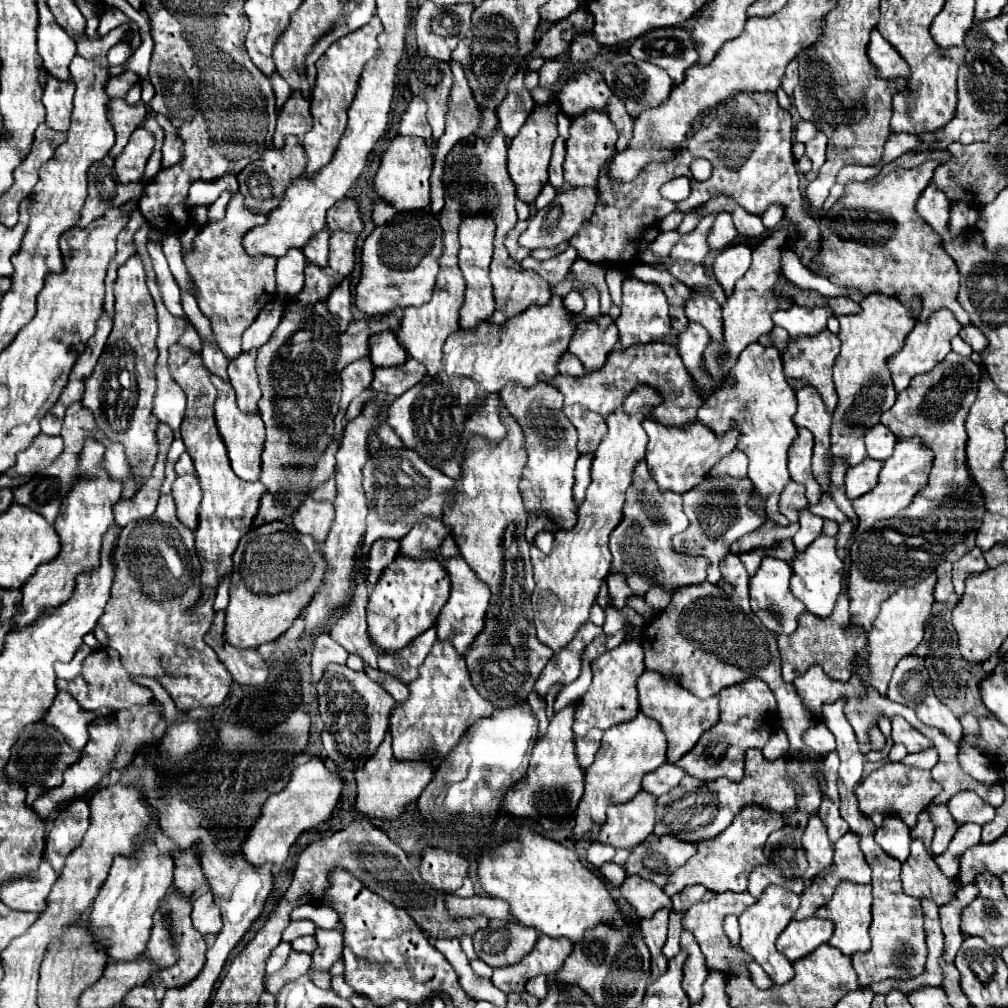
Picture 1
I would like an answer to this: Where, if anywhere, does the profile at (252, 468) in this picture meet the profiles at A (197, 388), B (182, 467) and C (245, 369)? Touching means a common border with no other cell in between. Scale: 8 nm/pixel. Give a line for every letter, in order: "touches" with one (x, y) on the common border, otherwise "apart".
A: touches (221, 436)
B: apart
C: touches (236, 401)

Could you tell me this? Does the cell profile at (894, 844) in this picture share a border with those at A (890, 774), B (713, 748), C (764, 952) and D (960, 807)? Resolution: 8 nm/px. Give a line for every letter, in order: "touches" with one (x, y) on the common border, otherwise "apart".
A: touches (898, 816)
B: apart
C: apart
D: apart

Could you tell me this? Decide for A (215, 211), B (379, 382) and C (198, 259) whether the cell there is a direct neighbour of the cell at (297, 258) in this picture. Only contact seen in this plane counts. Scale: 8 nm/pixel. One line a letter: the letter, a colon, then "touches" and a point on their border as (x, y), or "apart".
A: apart
B: apart
C: touches (274, 279)

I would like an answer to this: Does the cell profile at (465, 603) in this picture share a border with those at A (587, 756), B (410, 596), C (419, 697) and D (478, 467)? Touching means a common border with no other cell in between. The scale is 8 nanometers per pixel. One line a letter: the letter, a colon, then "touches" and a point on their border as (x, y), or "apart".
A: apart
B: touches (449, 591)
C: touches (452, 644)
D: touches (489, 598)

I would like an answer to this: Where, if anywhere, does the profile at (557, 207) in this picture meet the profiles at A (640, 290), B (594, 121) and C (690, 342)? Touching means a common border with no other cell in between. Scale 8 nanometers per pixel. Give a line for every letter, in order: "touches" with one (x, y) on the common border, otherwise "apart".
A: apart
B: touches (581, 187)
C: apart

